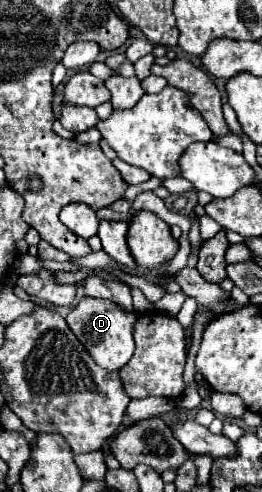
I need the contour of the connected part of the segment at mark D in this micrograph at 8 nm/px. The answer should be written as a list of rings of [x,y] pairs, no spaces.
[[[83,297],[67,315],[67,325],[77,335],[77,339],[85,345],[85,349],[93,355],[99,367],[107,371],[119,371],[133,355],[135,341],[133,341],[133,327],[137,321],[135,311],[125,311],[121,305],[109,299],[95,299]]]

